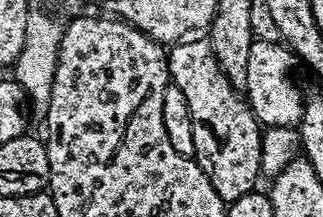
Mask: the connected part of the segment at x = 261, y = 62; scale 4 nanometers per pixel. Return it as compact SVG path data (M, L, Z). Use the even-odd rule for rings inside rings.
M254 40L251 56L247 58L247 87L243 93L253 116L262 126L293 127L300 122L303 108L303 96L297 86L299 62L292 49L273 41Z

